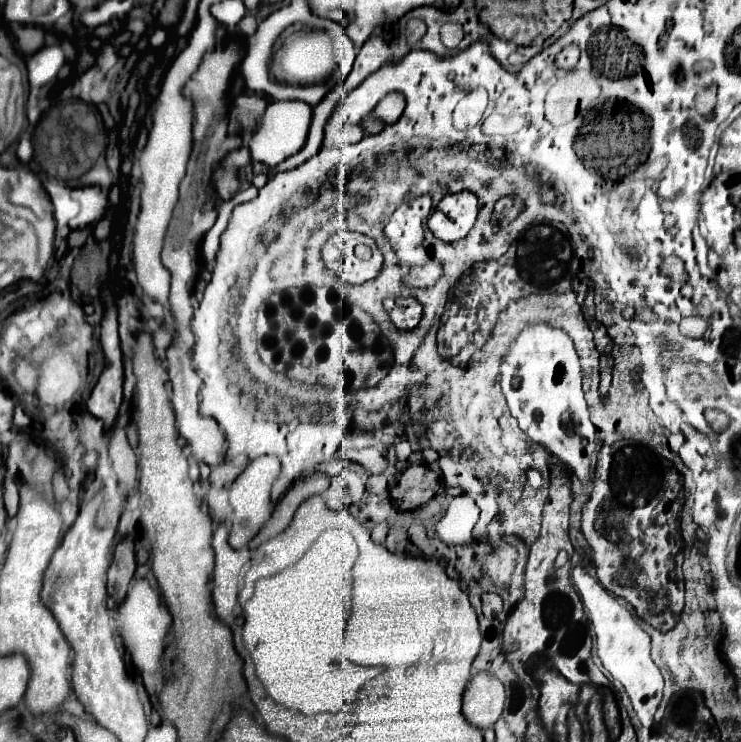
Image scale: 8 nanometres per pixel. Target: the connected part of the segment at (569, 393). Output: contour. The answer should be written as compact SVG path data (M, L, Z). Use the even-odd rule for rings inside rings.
M537 323L537 325L527 325L515 341L509 345L503 361L501 361L501 375L499 383L503 389L503 395L507 397L511 415L519 421L521 429L537 443L545 447L545 451L551 455L553 461L565 463L573 475L573 481L579 479L585 487L591 485L591 455L595 453L595 425L589 419L589 409L585 403L585 395L581 389L581 367L579 367L579 357L575 351L573 341L569 335L553 327L549 323Z

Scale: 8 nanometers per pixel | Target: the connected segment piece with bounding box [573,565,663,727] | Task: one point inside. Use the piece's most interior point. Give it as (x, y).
(624, 648)

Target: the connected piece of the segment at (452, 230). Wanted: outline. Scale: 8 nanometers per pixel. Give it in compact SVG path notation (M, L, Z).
M471 191L445 195L427 221L429 231L447 243L463 239L477 217L477 197Z

